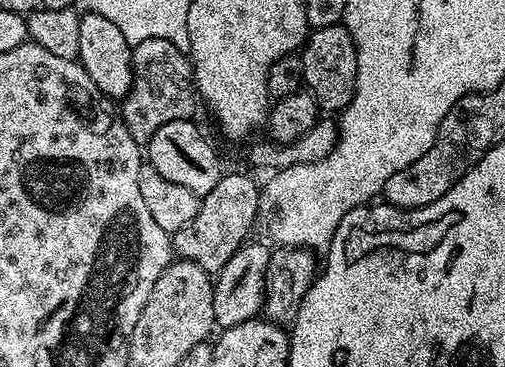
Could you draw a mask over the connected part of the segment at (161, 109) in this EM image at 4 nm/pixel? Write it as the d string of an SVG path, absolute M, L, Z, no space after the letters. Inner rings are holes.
M149 37L149 41L134 44L131 53L131 64L137 72L131 91L121 101L121 118L129 133L140 143L146 145L169 121L191 119L197 104L195 86L195 69L188 52L177 49L173 41L161 37Z

